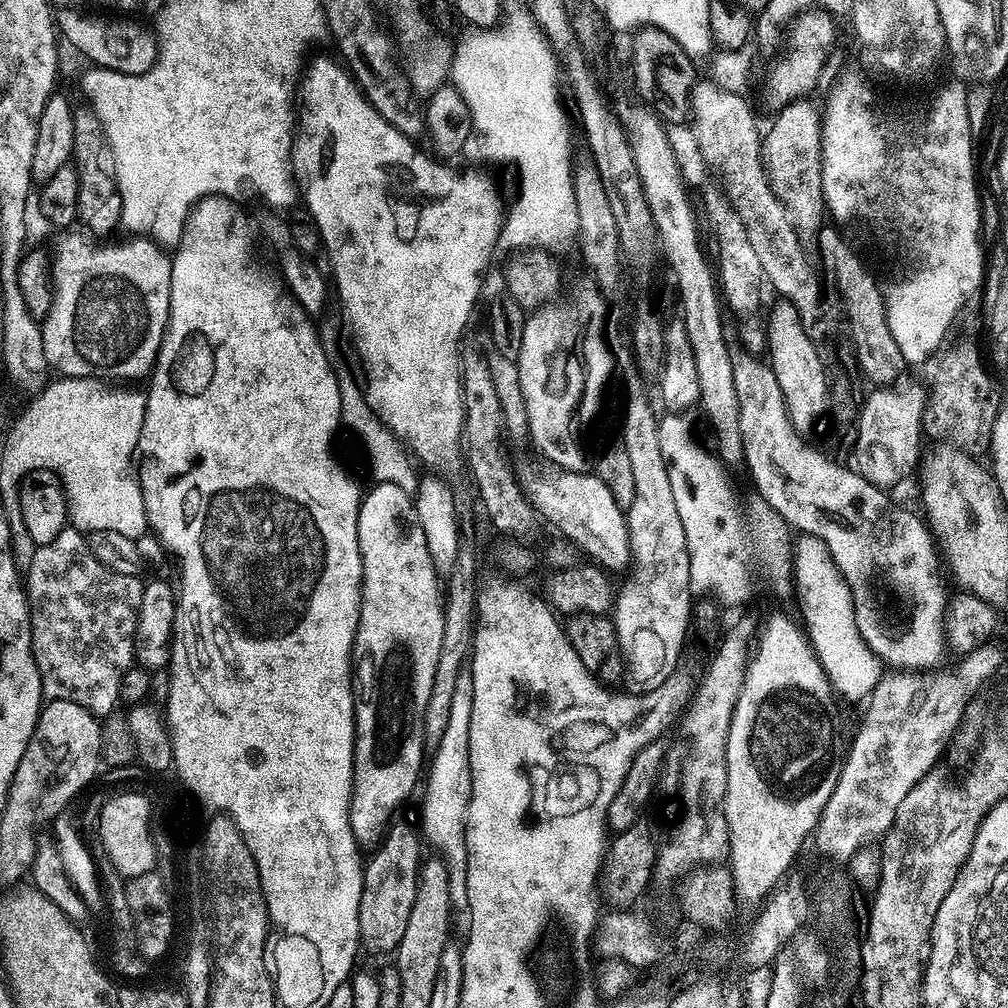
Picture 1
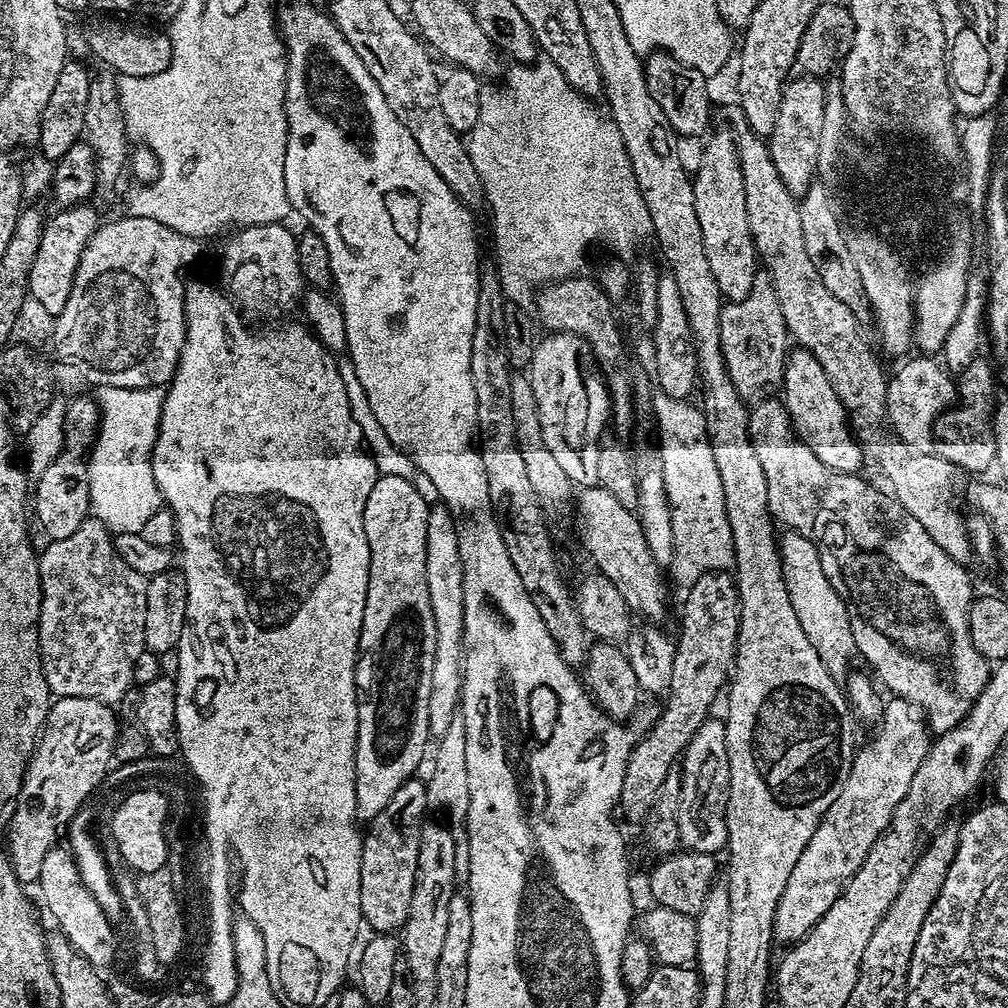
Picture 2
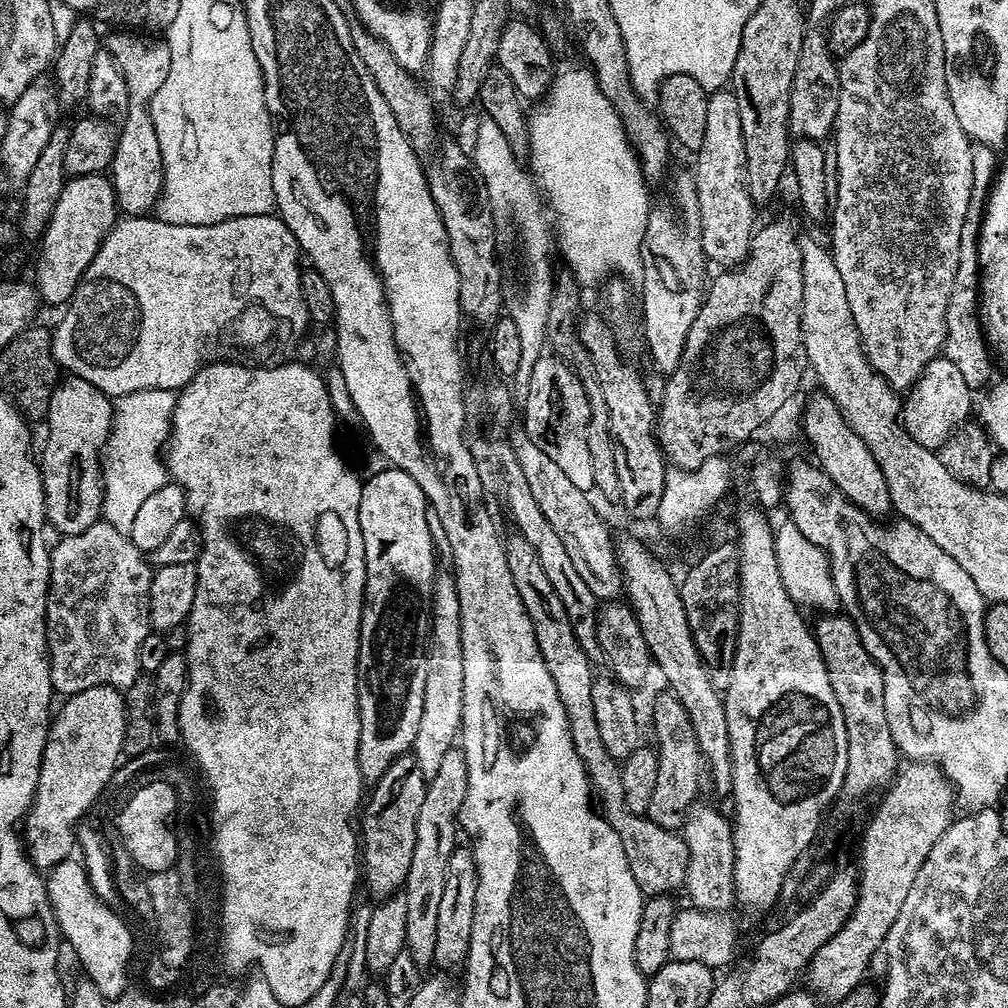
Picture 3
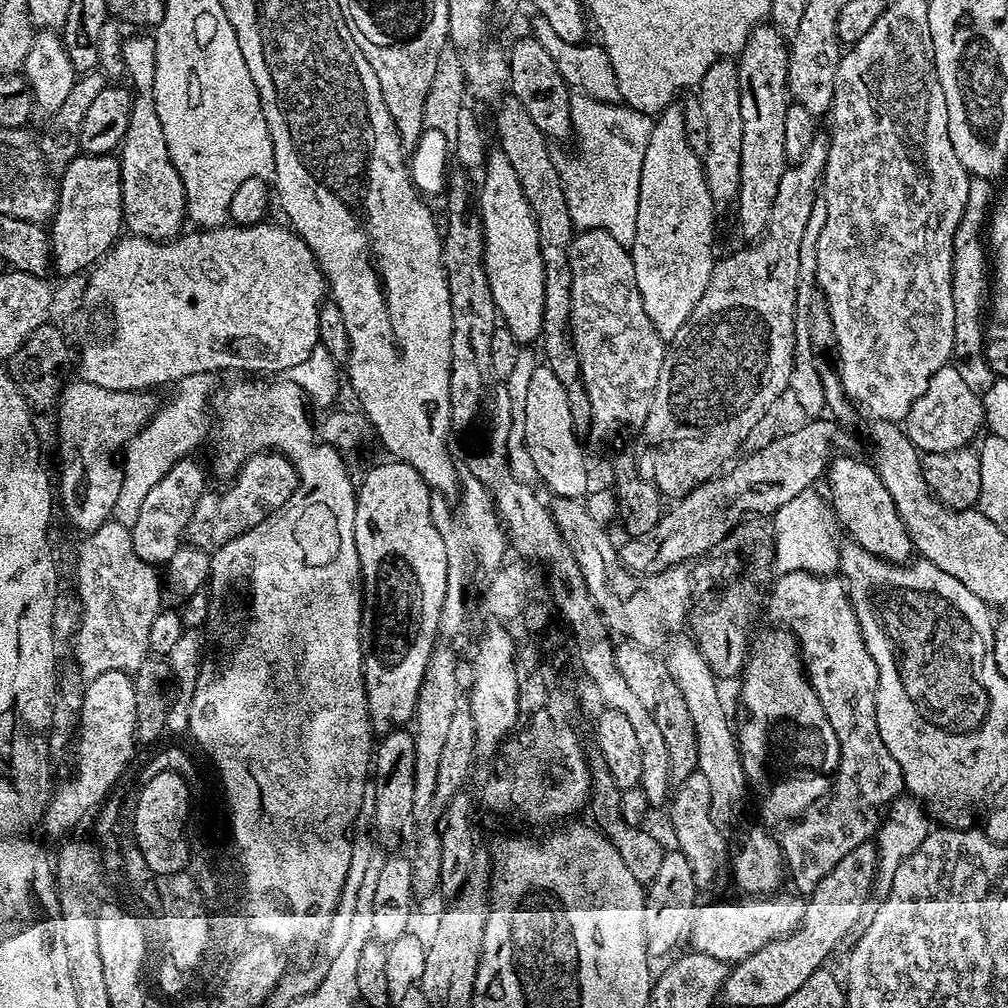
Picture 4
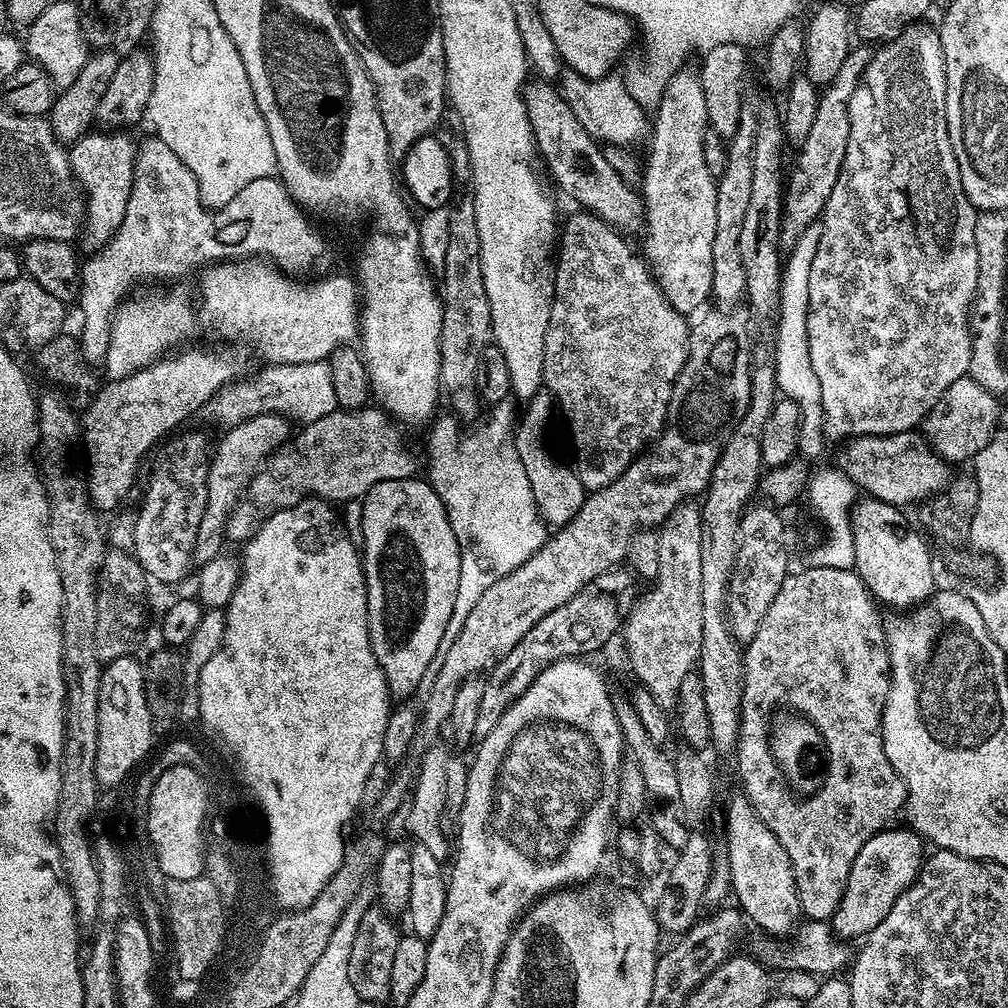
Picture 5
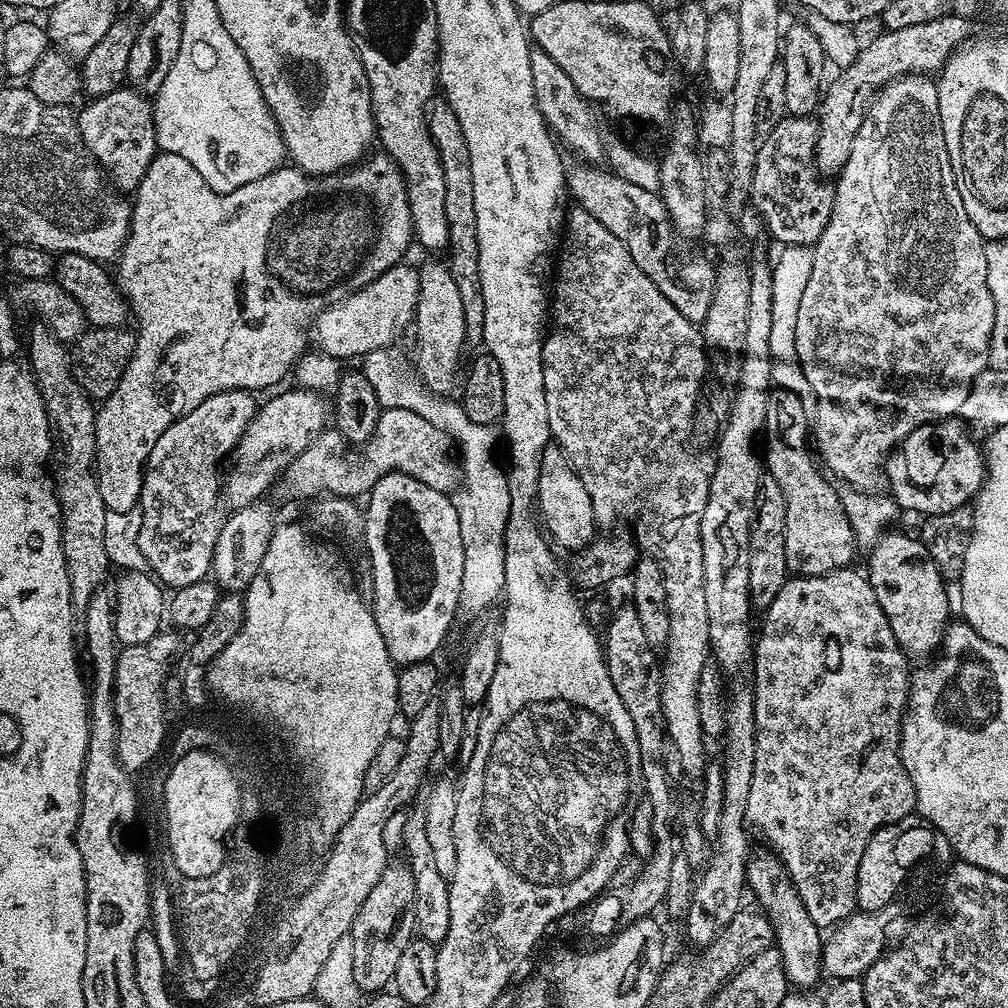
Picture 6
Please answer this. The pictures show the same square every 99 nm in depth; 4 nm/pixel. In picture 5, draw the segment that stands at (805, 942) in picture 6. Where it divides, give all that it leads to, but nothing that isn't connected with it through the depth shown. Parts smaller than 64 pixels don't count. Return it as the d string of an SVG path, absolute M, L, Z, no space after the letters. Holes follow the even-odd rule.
M738 794L729 802L728 813L724 816L724 836L728 839L726 855L735 903L751 923L753 920L768 931L765 933L787 937L784 935L797 927L802 916L794 870L782 842L778 842L774 830L758 818L758 810L754 810L746 795Z

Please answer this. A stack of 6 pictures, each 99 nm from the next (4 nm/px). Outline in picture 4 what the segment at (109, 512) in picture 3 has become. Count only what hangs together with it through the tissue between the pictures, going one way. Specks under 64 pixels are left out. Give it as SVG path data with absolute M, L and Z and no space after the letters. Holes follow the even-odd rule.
M206 372L190 374L175 385L172 397L159 405L146 427L137 436L128 441L128 447L122 453L124 481L122 494L118 494L114 519L125 524L128 529L138 522L138 514L142 510L142 502L146 494L162 482L166 470L174 466L181 458L193 455L192 451L210 436L210 397L213 395L213 377Z

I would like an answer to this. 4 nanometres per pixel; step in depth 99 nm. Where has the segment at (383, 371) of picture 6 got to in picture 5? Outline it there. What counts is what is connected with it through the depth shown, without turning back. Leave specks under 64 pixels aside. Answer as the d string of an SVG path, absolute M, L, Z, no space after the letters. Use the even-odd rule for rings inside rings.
M504 412L496 416L484 432L477 436L464 436L456 444L455 415L437 415L431 421L428 432L428 473L426 479L432 485L438 498L446 506L446 514L450 518L450 526L458 538L460 547L460 569L458 570L458 595L454 598L454 614L450 614L450 622L446 622L446 630L442 630L442 645L449 648L458 638L466 617L470 610L478 603L478 598L498 582L498 578L504 578L510 574L522 562L528 560L544 545L550 532L542 519L534 502L534 494L530 490L530 478L526 478L526 466L520 457L519 447L512 445L512 416Z

